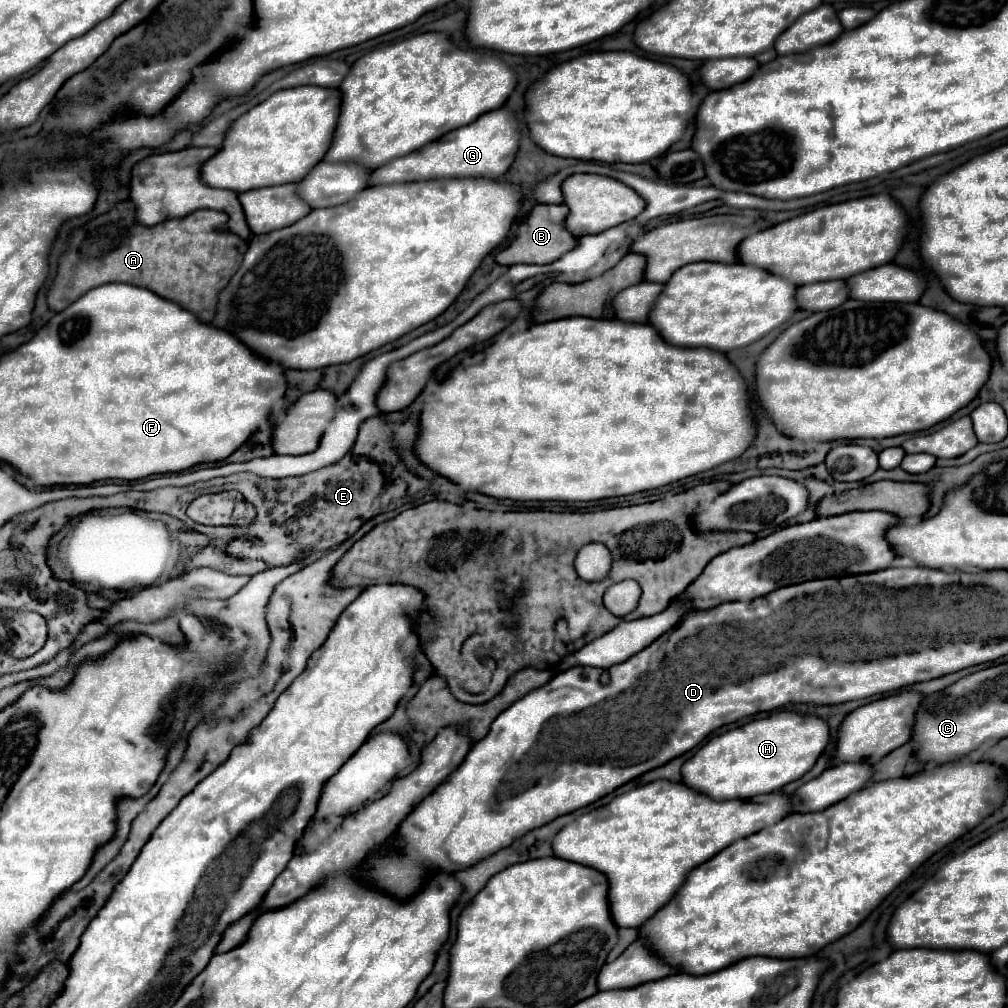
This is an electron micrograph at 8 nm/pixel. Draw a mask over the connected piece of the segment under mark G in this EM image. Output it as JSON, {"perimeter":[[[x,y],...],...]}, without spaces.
{"perimeter":[[[506,108],[486,112],[476,122],[444,134],[440,140],[426,144],[424,148],[396,158],[370,174],[368,186],[400,184],[400,182],[422,182],[438,178],[488,178],[498,180],[510,168],[518,150],[518,128],[514,116]]]}

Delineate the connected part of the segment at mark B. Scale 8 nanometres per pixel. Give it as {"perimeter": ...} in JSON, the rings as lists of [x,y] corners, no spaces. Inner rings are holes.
{"perimeter":[[[536,204],[528,218],[524,222],[520,222],[518,226],[518,234],[516,238],[508,244],[508,248],[500,250],[494,260],[502,266],[512,266],[512,264],[548,264],[558,260],[562,254],[570,252],[570,248],[576,246],[576,238],[564,228],[564,220],[566,220],[568,208],[564,208],[564,204],[558,206],[546,206],[546,204]]]}

